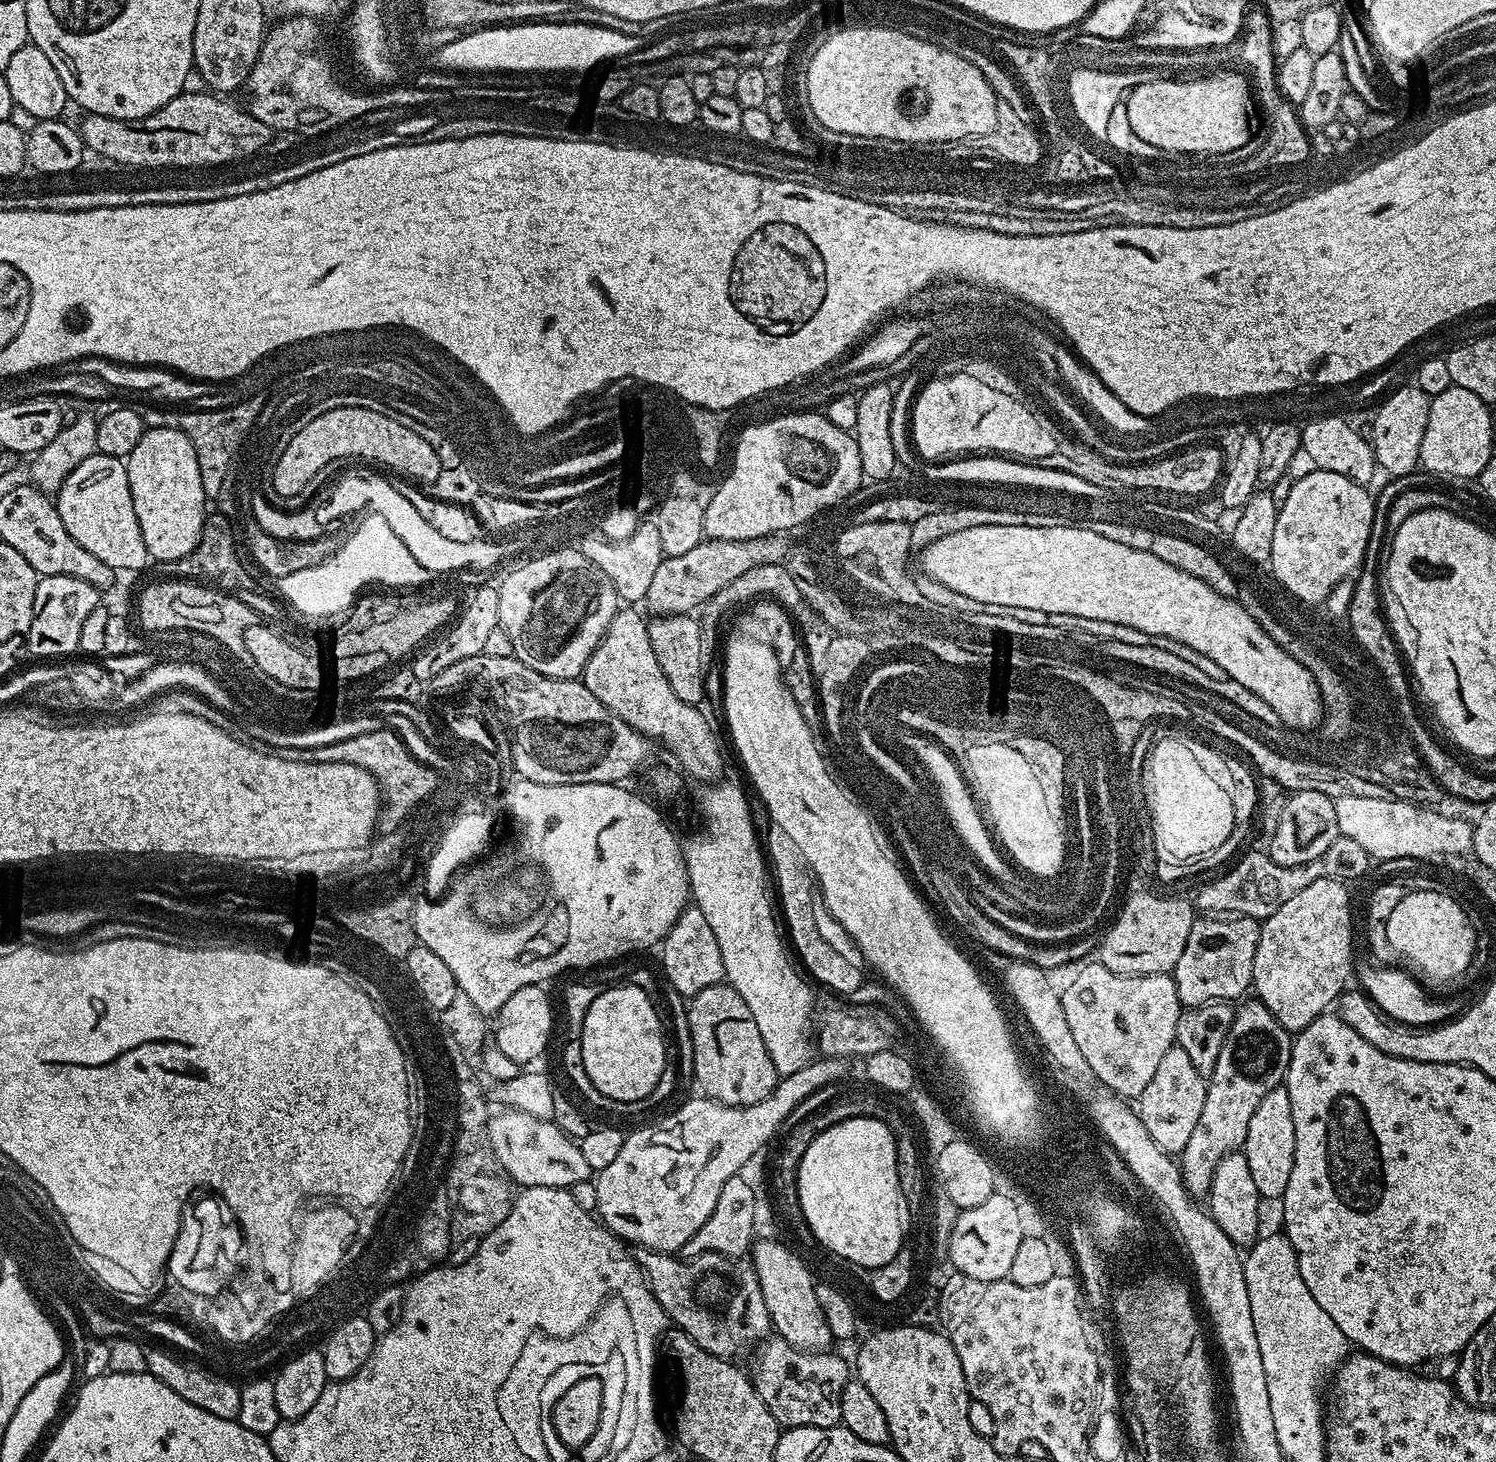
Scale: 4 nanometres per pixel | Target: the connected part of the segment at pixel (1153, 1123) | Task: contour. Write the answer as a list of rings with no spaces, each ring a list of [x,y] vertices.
[[[1173,1046],[1158,1061],[1158,1070],[1135,1101],[1134,1109],[1146,1126],[1150,1138],[1163,1152],[1178,1154],[1186,1142],[1190,1142],[1190,1133],[1194,1126],[1198,1126],[1198,1118],[1202,1118],[1202,1106],[1206,1106],[1208,1085],[1206,1077],[1198,1074],[1198,1070],[1190,1063],[1186,1050]]]

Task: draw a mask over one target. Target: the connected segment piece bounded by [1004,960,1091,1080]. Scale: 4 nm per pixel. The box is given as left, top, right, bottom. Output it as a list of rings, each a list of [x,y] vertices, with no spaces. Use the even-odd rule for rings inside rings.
[[[1016,960],[1009,963],[1008,973],[1004,980],[1006,988],[1013,1000],[1020,1008],[1025,1020],[1030,1024],[1031,1030],[1042,1044],[1045,1052],[1056,1062],[1057,1066],[1064,1071],[1084,1080],[1091,1077],[1089,1063],[1082,1055],[1078,1042],[1074,1040],[1067,1025],[1065,1011],[1062,1010],[1061,995],[1056,992],[1048,980],[1047,971],[1041,966],[1031,962]]]

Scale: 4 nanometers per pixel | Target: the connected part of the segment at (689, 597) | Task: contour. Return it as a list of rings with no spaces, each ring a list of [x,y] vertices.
[[[759,536],[753,540],[705,538],[698,546],[694,546],[694,550],[686,550],[686,554],[665,556],[664,561],[658,566],[658,571],[654,573],[654,579],[650,581],[646,605],[648,604],[649,610],[656,616],[695,613],[704,600],[751,567],[764,563],[781,563],[787,557],[790,548],[780,540],[783,539],[772,536]]]

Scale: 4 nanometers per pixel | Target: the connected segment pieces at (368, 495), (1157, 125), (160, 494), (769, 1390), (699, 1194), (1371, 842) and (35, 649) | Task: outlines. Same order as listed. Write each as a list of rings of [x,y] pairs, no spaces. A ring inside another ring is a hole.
[[[346,476],[338,481],[331,490],[328,500],[322,504],[322,510],[330,517],[348,516],[354,514],[366,507],[373,515],[386,518],[387,521],[393,519],[398,514],[400,522],[406,522],[406,530],[402,528],[402,537],[406,538],[404,542],[410,542],[412,549],[410,554],[414,554],[414,558],[422,566],[425,566],[430,574],[436,572],[447,572],[448,574],[457,573],[456,564],[460,564],[460,560],[464,560],[464,567],[469,569],[468,560],[472,560],[473,571],[488,570],[490,568],[499,567],[503,561],[500,558],[500,548],[496,546],[483,546],[483,539],[474,540],[473,542],[456,542],[449,540],[444,534],[432,527],[428,521],[420,516],[418,510],[398,493],[395,485],[390,481],[382,478],[374,478],[372,476]]]
[[[1216,76],[1216,80],[1199,80],[1194,82],[1189,78],[1186,82],[1170,81],[1159,78],[1156,81],[1146,82],[1138,85],[1127,93],[1126,96],[1129,114],[1129,124],[1133,128],[1133,132],[1138,138],[1142,138],[1143,142],[1148,142],[1152,150],[1158,148],[1194,148],[1195,150],[1213,150],[1215,148],[1237,147],[1239,140],[1244,140],[1245,134],[1248,132],[1248,92],[1244,92],[1244,80],[1240,80],[1240,76]]]
[[[175,426],[149,428],[142,434],[142,438],[138,438],[138,446],[134,446],[134,450],[130,450],[130,454],[126,457],[126,463],[130,494],[134,498],[134,514],[138,514],[142,542],[146,542],[149,557],[153,561],[183,561],[185,556],[196,549],[206,515],[202,474],[198,474],[198,457],[194,455],[194,446],[190,446],[190,438],[186,438],[186,434],[182,434],[182,430]]]
[[[772,1334],[755,1349],[756,1357],[750,1367],[750,1379],[756,1388],[758,1398],[766,1402],[766,1410],[774,1414],[774,1418],[785,1429],[789,1428],[834,1428],[841,1423],[839,1398],[842,1397],[843,1387],[850,1379],[850,1364],[840,1356],[835,1356],[835,1351],[805,1352],[802,1348],[795,1348]]]
[[[835,1056],[812,1058],[806,1066],[802,1066],[802,1070],[794,1070],[794,1074],[777,1079],[776,1089],[762,1102],[748,1108],[735,1108],[707,1098],[688,1100],[681,1106],[676,1120],[669,1124],[648,1124],[637,1132],[629,1131],[614,1162],[610,1162],[610,1166],[603,1168],[595,1177],[598,1190],[596,1212],[604,1227],[629,1245],[649,1248],[652,1252],[679,1253],[684,1244],[694,1238],[698,1226],[710,1218],[722,1186],[737,1175],[742,1164],[756,1150],[765,1147],[779,1133],[780,1123],[788,1117],[790,1110],[794,1110],[794,1106],[798,1106],[798,1102],[822,1086],[843,1081],[848,1064],[847,1059]]]
[[[1351,795],[1349,797],[1338,797],[1335,801],[1334,818],[1336,819],[1337,833],[1358,842],[1359,846],[1362,846],[1366,850],[1366,854],[1373,861],[1393,860],[1394,858],[1418,858],[1419,860],[1431,861],[1433,858],[1440,858],[1436,856],[1464,856],[1472,852],[1472,830],[1474,824],[1470,821],[1464,821],[1462,818],[1446,818],[1445,815],[1436,813],[1432,808],[1425,807],[1423,804],[1412,803],[1409,800],[1360,798],[1357,795]]]
[[[40,576],[36,581],[36,589],[34,590],[34,614],[30,622],[30,630],[26,637],[26,648],[29,652],[32,651],[36,656],[64,656],[60,658],[68,658],[73,651],[74,653],[79,649],[80,643],[78,642],[78,634],[82,630],[82,621],[89,616],[90,610],[94,610],[102,602],[101,589],[95,588],[90,582],[82,582],[82,578],[70,578],[69,576]]]

